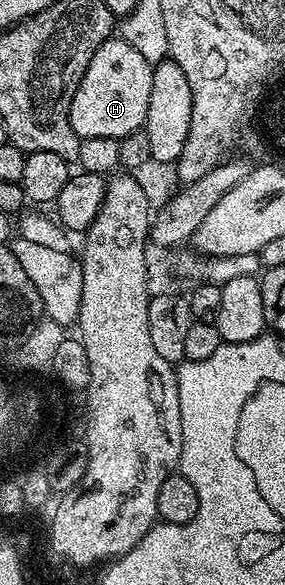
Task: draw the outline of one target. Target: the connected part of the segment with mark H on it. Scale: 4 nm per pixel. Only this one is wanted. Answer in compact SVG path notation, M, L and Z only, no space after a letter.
M121 37L106 39L93 53L93 61L89 61L89 69L85 69L85 77L81 77L81 85L77 85L77 93L73 93L73 105L69 109L69 121L73 132L80 139L105 137L118 141L142 128L149 113L149 93L153 93L153 65L133 49Z

